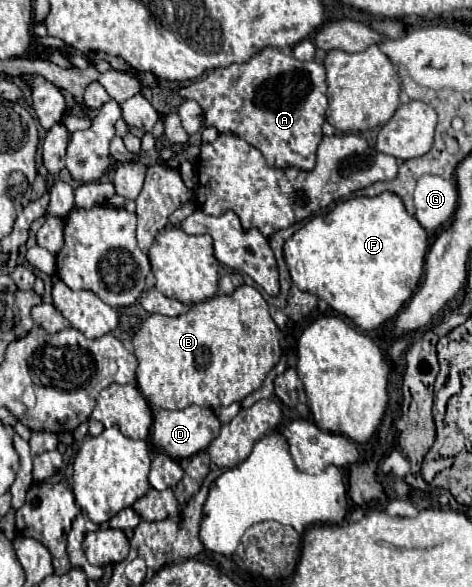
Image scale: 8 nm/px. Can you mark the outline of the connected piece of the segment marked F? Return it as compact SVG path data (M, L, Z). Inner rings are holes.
M395 193L353 197L337 203L327 215L313 217L283 245L283 255L293 283L323 299L331 309L349 317L359 329L369 331L409 301L423 275L427 233L405 211Z

